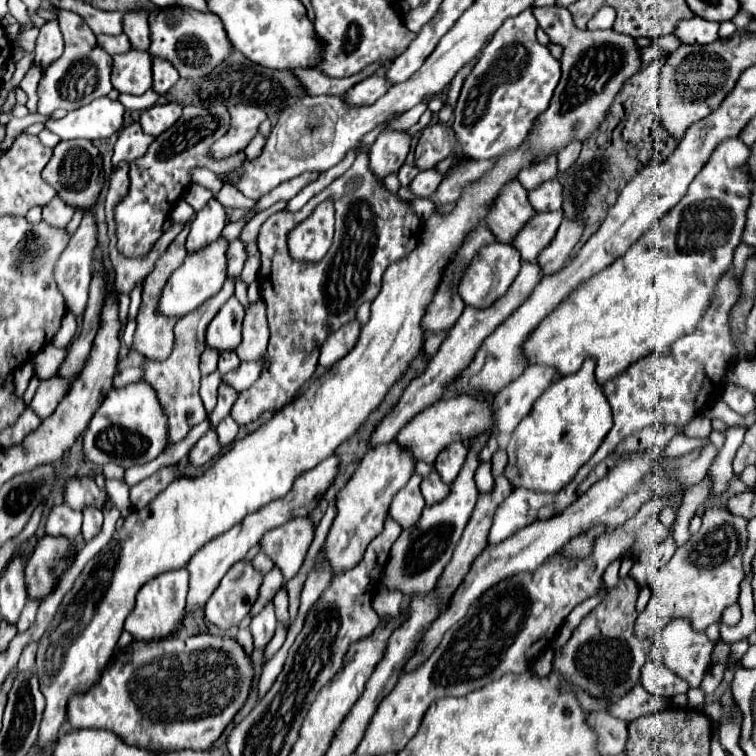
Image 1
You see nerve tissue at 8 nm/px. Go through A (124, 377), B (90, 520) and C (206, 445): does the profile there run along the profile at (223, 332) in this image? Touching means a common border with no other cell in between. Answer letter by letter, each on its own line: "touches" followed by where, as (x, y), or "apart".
A: apart
B: apart
C: apart

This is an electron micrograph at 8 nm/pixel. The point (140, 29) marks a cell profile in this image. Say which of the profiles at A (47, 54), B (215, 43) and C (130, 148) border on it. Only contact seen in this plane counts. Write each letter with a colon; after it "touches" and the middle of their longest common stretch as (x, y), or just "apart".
A: apart
B: touches (149, 32)
C: apart

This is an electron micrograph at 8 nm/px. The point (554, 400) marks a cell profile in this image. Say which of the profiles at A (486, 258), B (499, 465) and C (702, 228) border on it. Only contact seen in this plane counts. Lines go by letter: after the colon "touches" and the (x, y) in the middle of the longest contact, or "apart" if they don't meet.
A: apart
B: touches (507, 461)
C: touches (580, 367)

